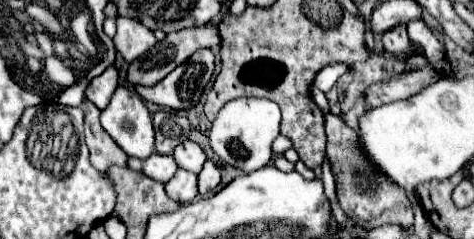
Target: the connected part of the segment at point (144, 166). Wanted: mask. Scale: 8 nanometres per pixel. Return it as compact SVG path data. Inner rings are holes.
M153 153L147 159L133 159L133 157L129 157L129 169L141 171L147 177L159 181L159 183L167 183L175 175L177 163L175 163L175 159L171 155Z

